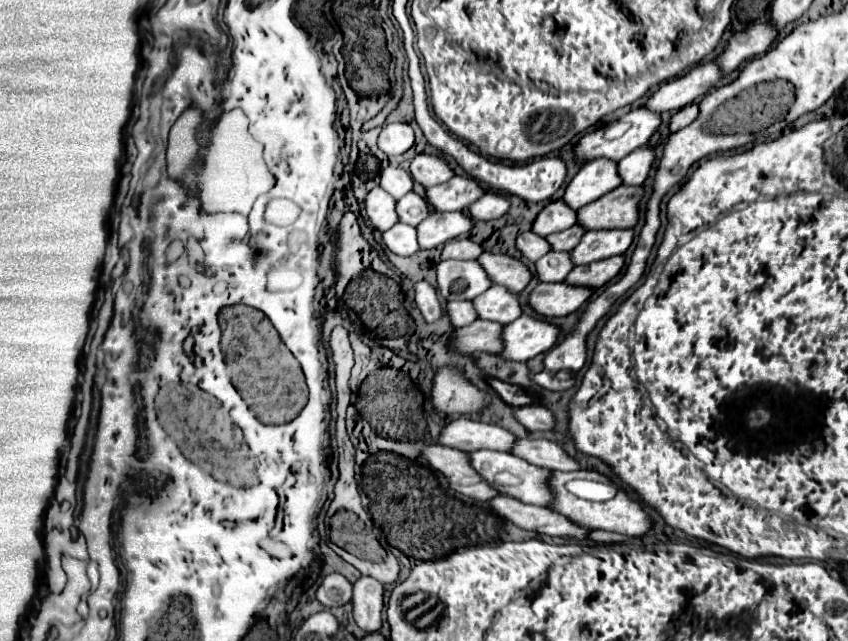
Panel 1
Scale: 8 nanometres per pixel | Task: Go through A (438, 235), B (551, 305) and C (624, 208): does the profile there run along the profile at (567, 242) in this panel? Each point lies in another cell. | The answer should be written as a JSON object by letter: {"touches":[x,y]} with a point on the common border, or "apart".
{"A":"apart","B":"apart","C":{"touches":[580,226]}}

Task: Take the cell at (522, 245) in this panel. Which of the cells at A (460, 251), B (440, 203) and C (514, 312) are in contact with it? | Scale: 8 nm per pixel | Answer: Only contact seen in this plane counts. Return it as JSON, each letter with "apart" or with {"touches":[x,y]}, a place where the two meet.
{"A":"apart","B":"apart","C":"apart"}

